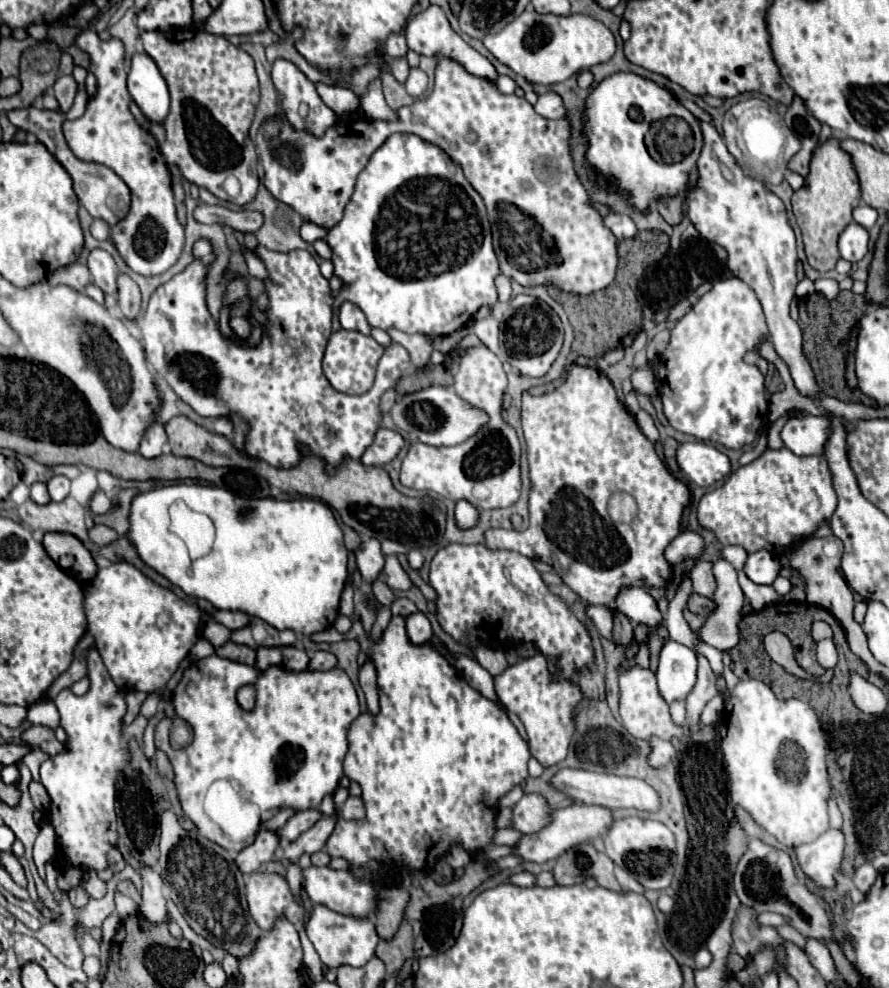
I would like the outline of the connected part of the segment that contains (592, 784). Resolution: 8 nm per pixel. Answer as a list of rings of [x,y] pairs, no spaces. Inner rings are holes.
[[[563,768],[559,770],[551,784],[571,796],[577,802],[585,804],[601,804],[607,808],[635,808],[643,812],[657,812],[661,808],[659,794],[643,780],[637,778],[621,778],[613,774],[599,774],[599,772],[587,772],[587,770],[575,770],[575,768]]]

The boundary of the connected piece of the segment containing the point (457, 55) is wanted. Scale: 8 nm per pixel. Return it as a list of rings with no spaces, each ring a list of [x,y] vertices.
[[[431,4],[427,10],[419,12],[417,16],[413,16],[407,26],[405,26],[405,38],[407,38],[407,46],[411,50],[415,50],[417,54],[423,56],[439,56],[439,58],[455,58],[455,62],[459,62],[469,74],[475,74],[479,78],[487,78],[487,80],[495,80],[497,72],[491,66],[491,62],[487,58],[483,58],[479,52],[475,52],[467,42],[463,42],[449,26],[449,20],[443,12],[441,6]]]

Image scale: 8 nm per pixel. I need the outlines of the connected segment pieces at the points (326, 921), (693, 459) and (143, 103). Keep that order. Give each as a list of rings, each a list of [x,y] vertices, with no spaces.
[[[315,906],[311,912],[311,918],[307,922],[307,936],[313,942],[321,962],[329,970],[337,970],[339,966],[365,966],[373,954],[375,946],[379,942],[379,936],[375,932],[375,926],[371,920],[361,920],[361,918],[349,918],[343,914],[337,914],[329,910],[327,906]]]
[[[685,442],[677,448],[677,464],[697,486],[713,486],[731,472],[729,458],[705,442]]]
[[[135,54],[127,78],[127,88],[133,102],[141,108],[147,120],[161,124],[169,114],[167,84],[147,54]]]

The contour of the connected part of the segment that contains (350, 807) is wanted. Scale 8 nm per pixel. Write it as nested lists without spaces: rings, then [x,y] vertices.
[[[349,796],[347,800],[345,800],[345,804],[343,804],[343,808],[341,808],[341,816],[347,820],[357,820],[357,818],[365,818],[363,816],[365,814],[365,808],[363,808],[363,804],[361,804],[361,798],[357,798],[357,796]]]

